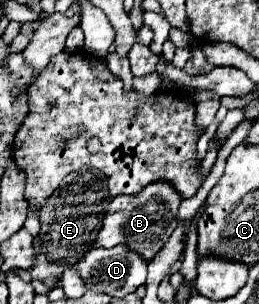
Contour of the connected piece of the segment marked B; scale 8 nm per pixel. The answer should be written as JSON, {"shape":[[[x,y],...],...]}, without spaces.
{"shape":[[[168,180],[152,182],[138,194],[118,194],[108,204],[106,218],[94,246],[112,248],[124,242],[130,250],[136,250],[138,254],[142,254],[144,260],[152,260],[154,254],[164,246],[168,236],[176,228],[176,210],[180,206],[180,200],[182,196],[176,192],[176,188]]]}

